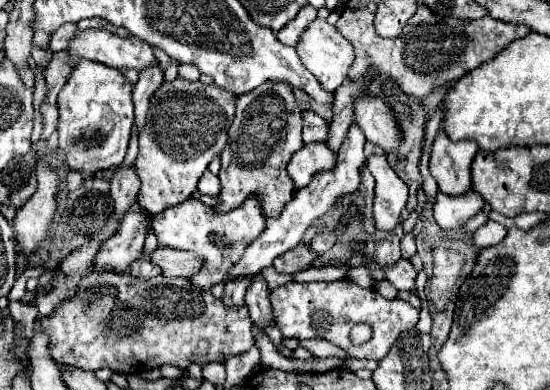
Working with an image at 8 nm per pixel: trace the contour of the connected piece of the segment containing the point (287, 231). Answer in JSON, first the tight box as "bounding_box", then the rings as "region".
{"bounding_box":[226,124,364,278],"region":[[[352,124],[352,128],[348,130],[340,150],[338,150],[338,160],[336,160],[336,166],[332,170],[324,170],[324,172],[318,172],[308,186],[300,188],[296,194],[294,194],[294,200],[290,200],[284,210],[280,212],[280,216],[276,218],[266,218],[266,230],[248,246],[248,250],[244,252],[244,256],[240,258],[240,262],[230,270],[230,274],[226,276],[228,278],[236,278],[236,276],[252,276],[252,274],[258,274],[262,268],[268,268],[272,266],[274,258],[296,248],[306,230],[314,224],[314,220],[322,218],[326,212],[330,212],[336,202],[340,202],[344,196],[348,194],[354,194],[360,190],[360,166],[364,164],[364,134],[362,130],[358,128],[358,124]]]}

